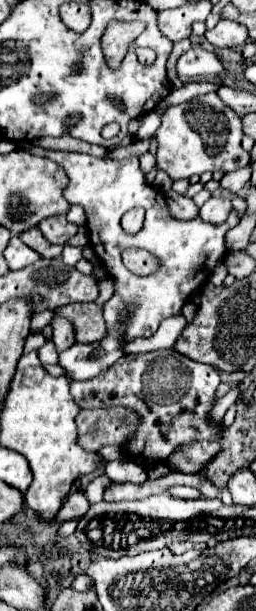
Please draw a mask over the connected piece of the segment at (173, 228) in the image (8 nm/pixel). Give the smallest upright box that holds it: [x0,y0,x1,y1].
[17,143,239,381]

